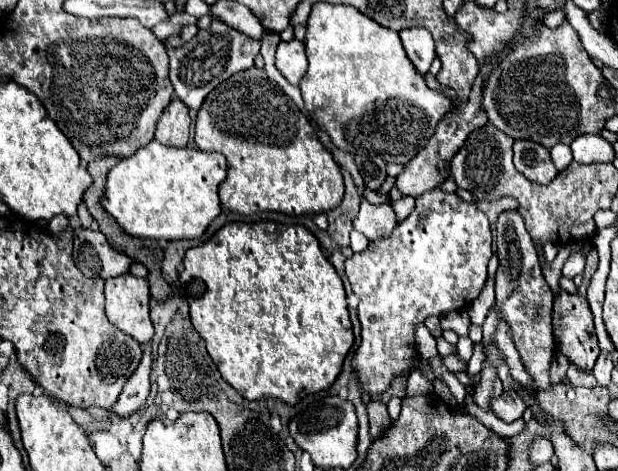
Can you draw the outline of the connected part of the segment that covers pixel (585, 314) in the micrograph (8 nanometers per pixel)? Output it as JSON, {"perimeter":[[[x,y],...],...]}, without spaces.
{"perimeter":[[[559,290],[559,294],[553,298],[553,336],[555,336],[557,348],[569,358],[569,362],[577,364],[583,370],[593,368],[599,356],[599,342],[593,328],[593,314],[583,296],[567,294],[565,290]]]}

